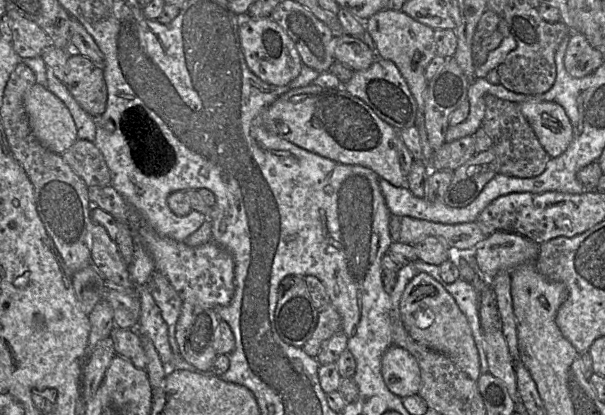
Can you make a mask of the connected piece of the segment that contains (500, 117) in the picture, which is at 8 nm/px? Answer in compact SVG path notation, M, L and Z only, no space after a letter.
M492 94L485 95L484 101L485 114L481 127L492 140L491 148L497 156L497 174L517 178L533 178L540 175L551 158L523 116L519 104L502 100Z

